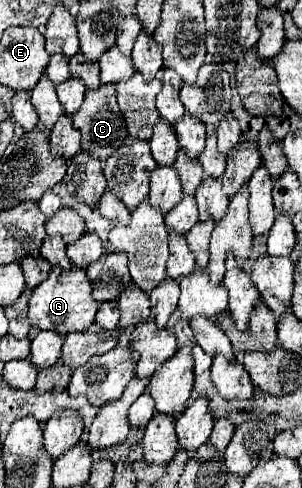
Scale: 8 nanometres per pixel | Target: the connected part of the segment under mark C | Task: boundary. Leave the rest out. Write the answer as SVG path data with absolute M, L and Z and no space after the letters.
M112 83L100 85L96 91L88 91L84 97L84 103L76 115L72 115L72 125L82 133L82 151L88 151L88 155L96 155L96 159L108 159L120 143L128 137L126 125L122 119L122 113L116 103L116 87Z

